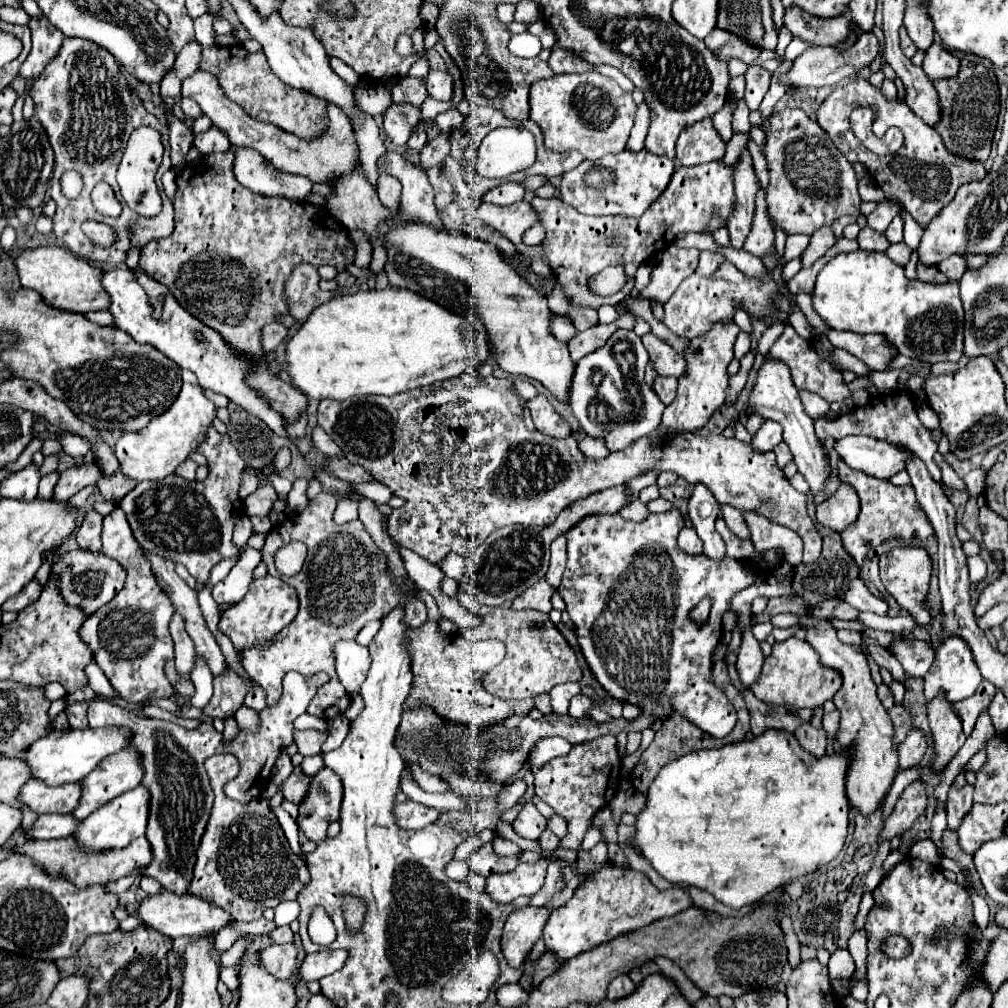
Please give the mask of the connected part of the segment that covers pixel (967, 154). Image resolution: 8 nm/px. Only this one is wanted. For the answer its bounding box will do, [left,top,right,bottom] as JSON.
[934,60,1000,162]

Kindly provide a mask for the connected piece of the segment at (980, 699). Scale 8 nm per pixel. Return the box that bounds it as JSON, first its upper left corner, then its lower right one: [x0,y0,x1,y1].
[954,680,996,736]

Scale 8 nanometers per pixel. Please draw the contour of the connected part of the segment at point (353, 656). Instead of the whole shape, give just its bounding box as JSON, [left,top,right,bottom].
[334,640,370,688]

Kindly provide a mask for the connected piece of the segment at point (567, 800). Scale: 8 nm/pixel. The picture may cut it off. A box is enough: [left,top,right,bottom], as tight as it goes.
[534,736,622,850]

